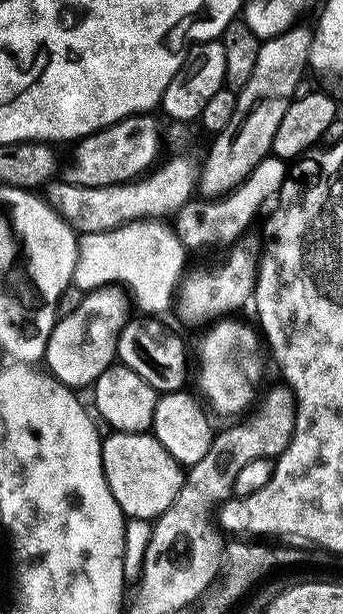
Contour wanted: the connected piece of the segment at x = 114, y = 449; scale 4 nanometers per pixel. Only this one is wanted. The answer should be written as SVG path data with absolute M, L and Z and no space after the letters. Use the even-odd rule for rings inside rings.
M111 431L108 434L103 437L103 470L109 491L113 491L113 499L117 499L123 516L136 521L151 521L159 517L175 502L181 491L184 466L175 461L150 432Z

